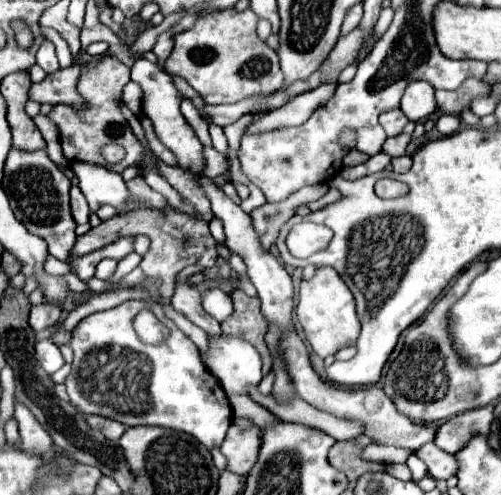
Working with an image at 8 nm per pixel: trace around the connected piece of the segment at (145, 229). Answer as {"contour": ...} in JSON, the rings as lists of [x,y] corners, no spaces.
{"contour":[[[166,206],[162,210],[140,208],[140,210],[132,210],[130,214],[116,214],[114,218],[110,218],[110,220],[102,222],[100,226],[92,228],[84,236],[78,236],[70,256],[78,258],[78,256],[84,256],[84,254],[90,254],[90,252],[94,252],[98,248],[108,246],[116,238],[130,236],[130,234],[146,234],[152,240],[152,246],[150,246],[150,250],[146,254],[146,260],[148,262],[160,262],[162,260],[162,266],[146,266],[146,276],[162,280],[160,294],[166,300],[172,298],[174,278],[182,268],[190,266],[190,264],[202,264],[204,268],[212,268],[216,264],[216,258],[218,258],[218,248],[216,248],[218,242],[212,238],[210,230],[208,230],[208,224],[200,222],[198,218],[188,216],[186,212],[174,210],[172,206]]]}

